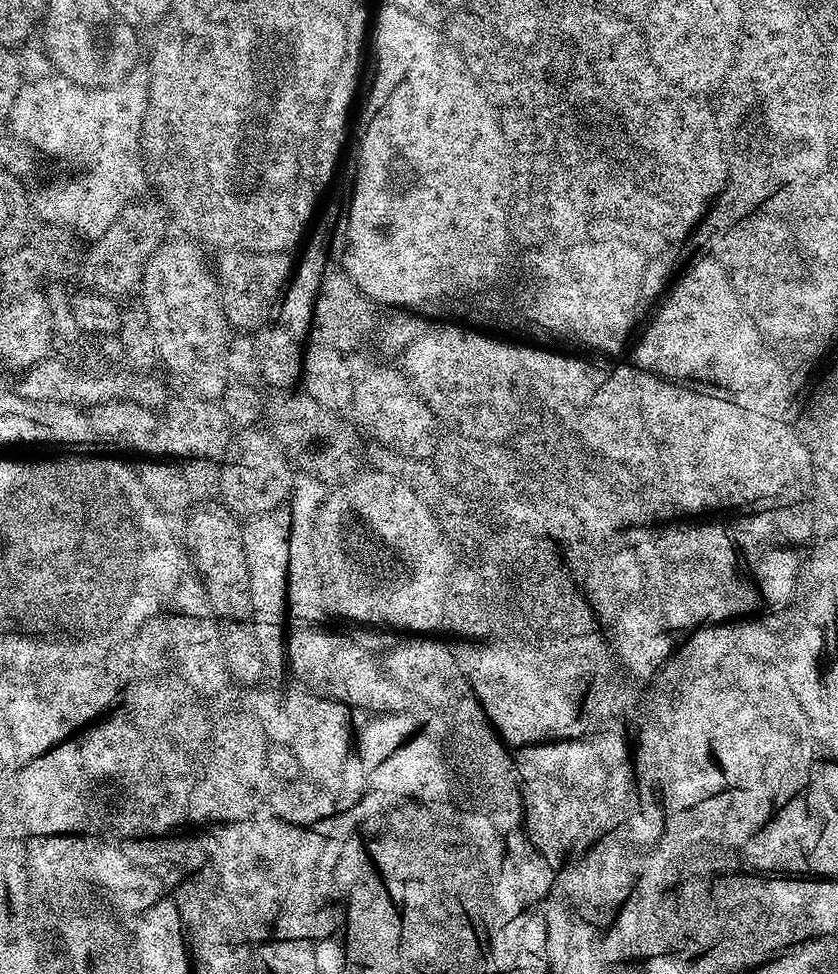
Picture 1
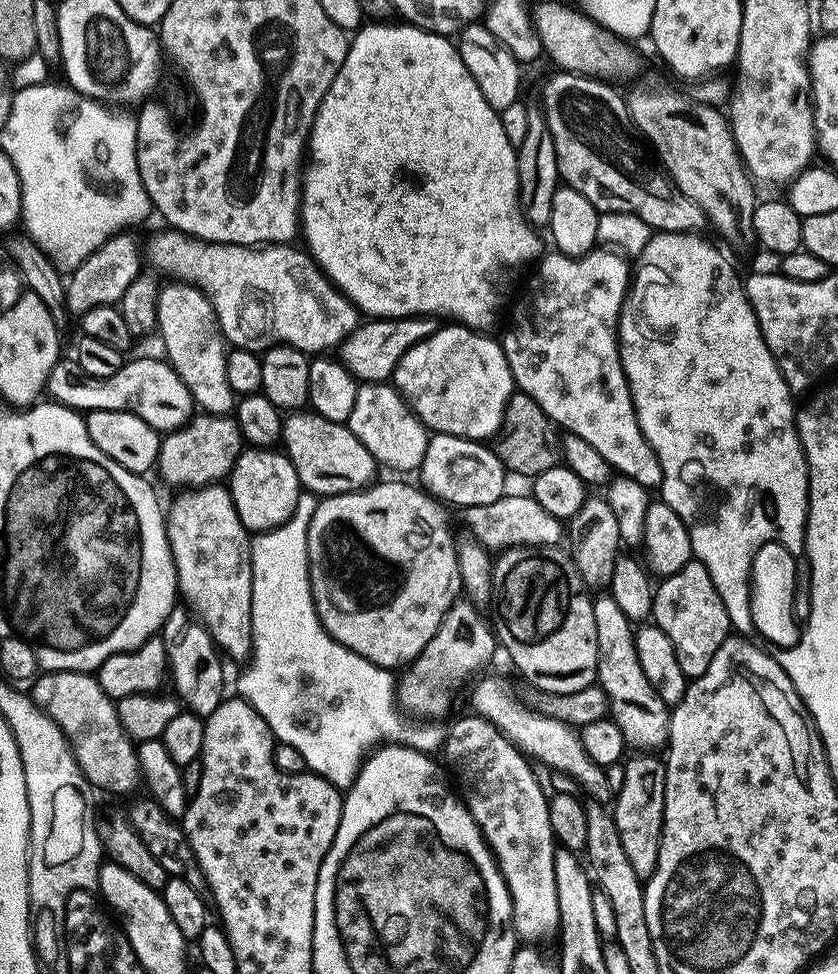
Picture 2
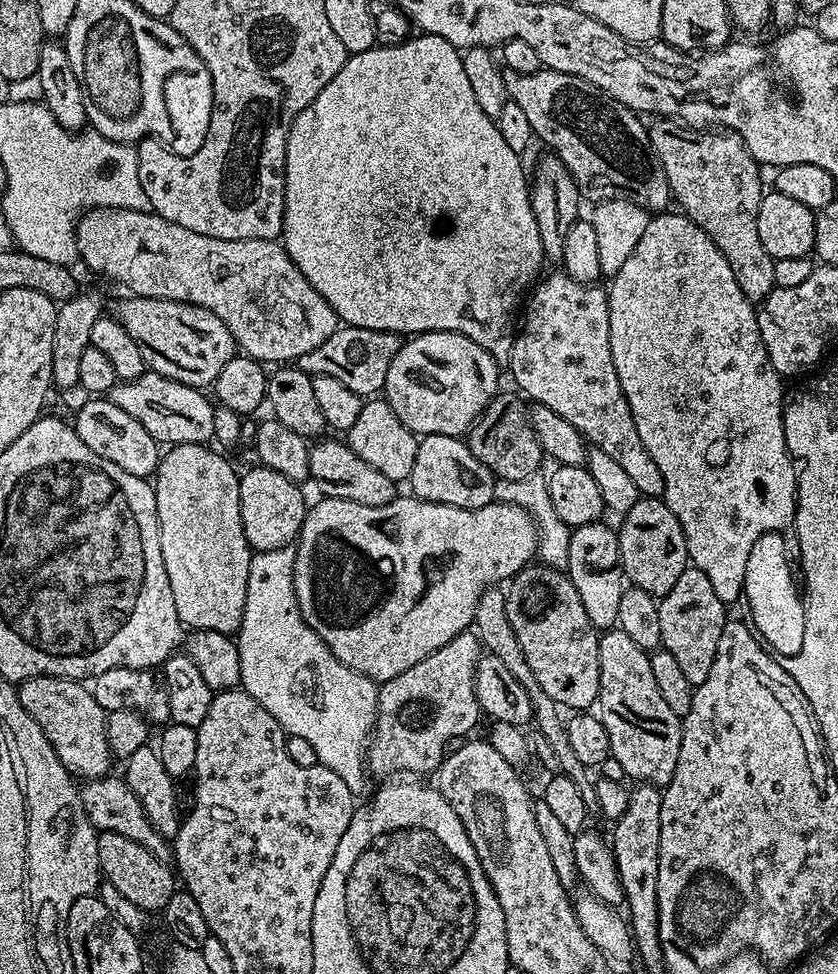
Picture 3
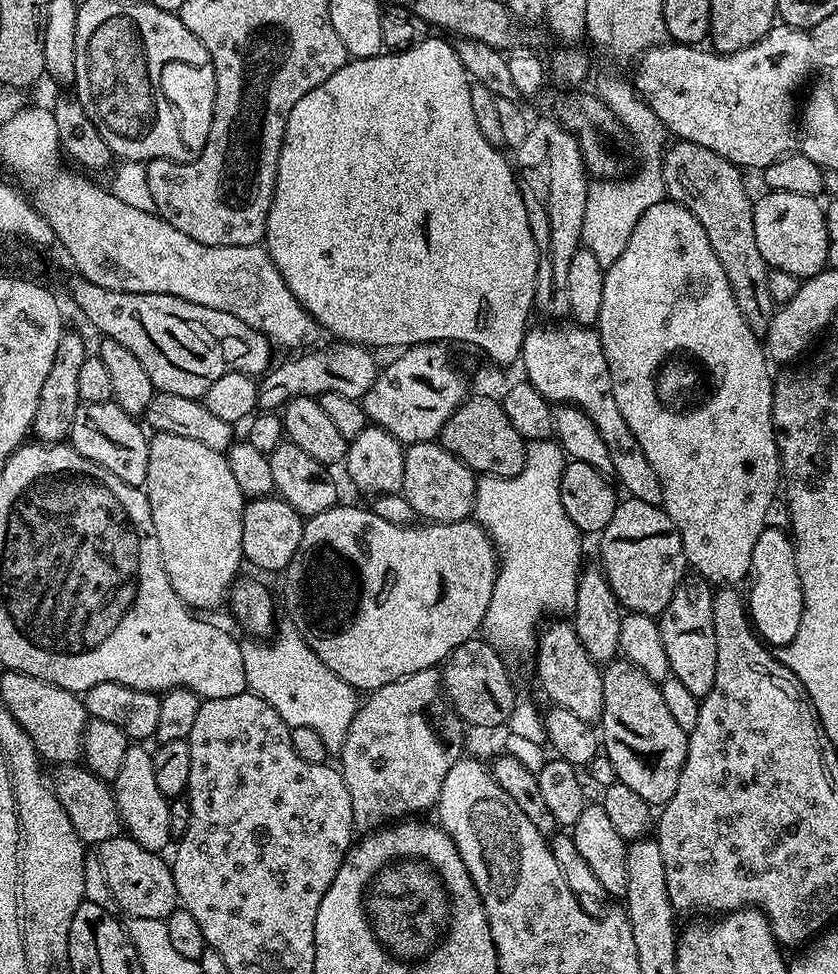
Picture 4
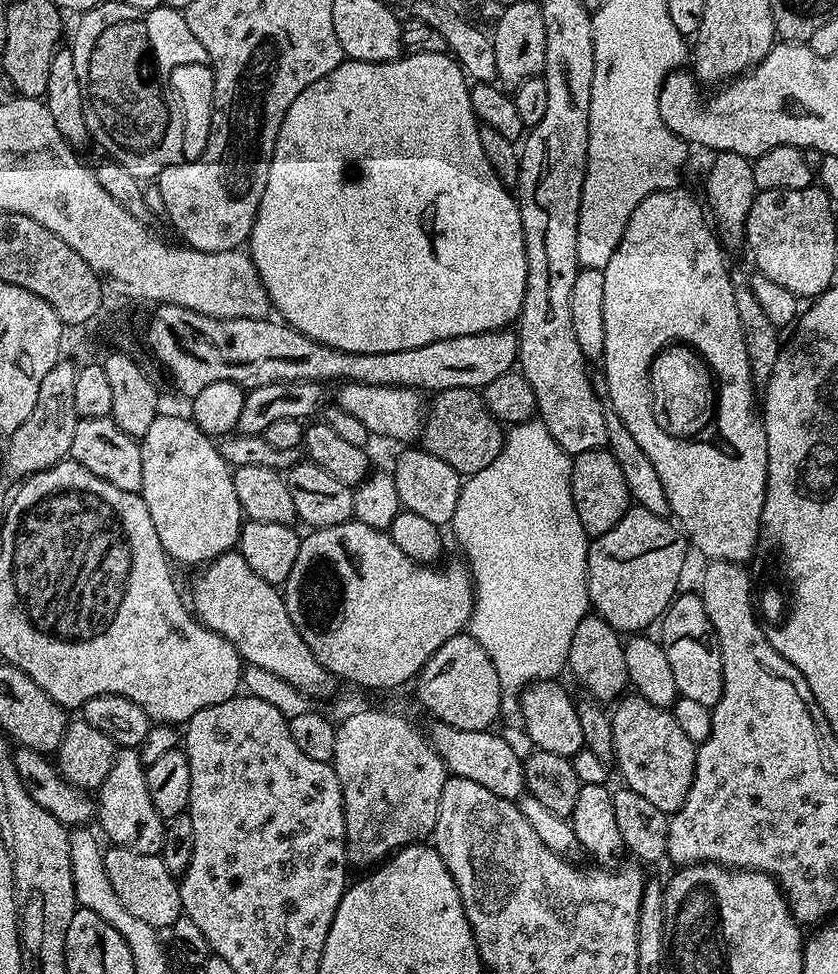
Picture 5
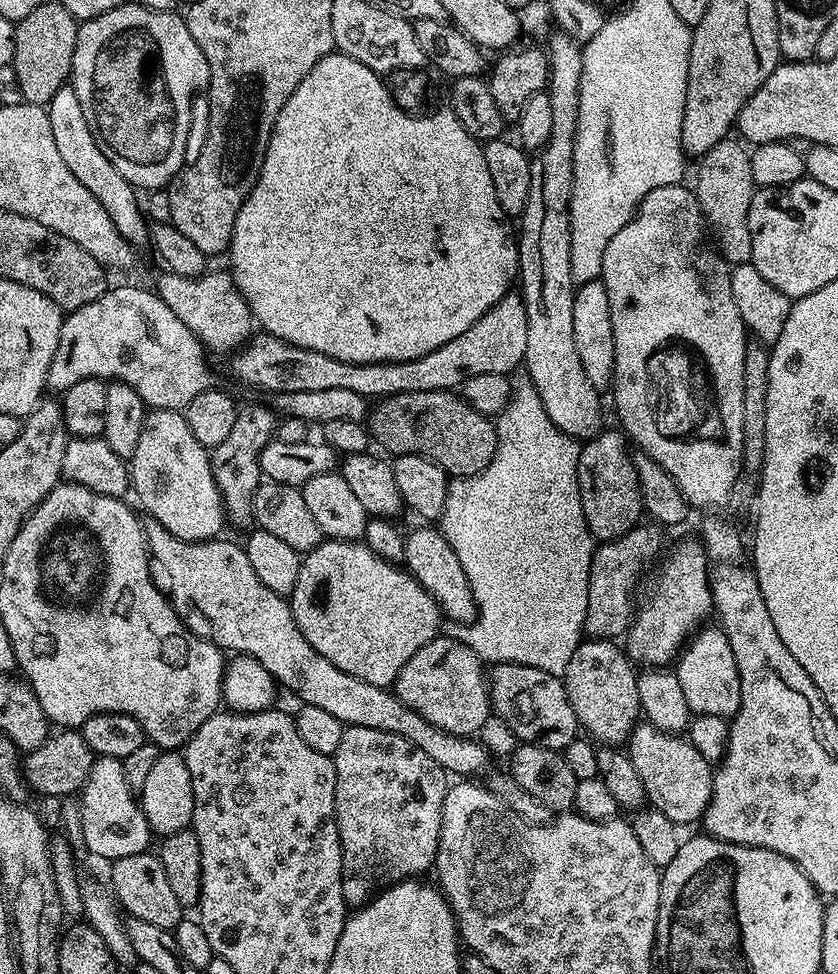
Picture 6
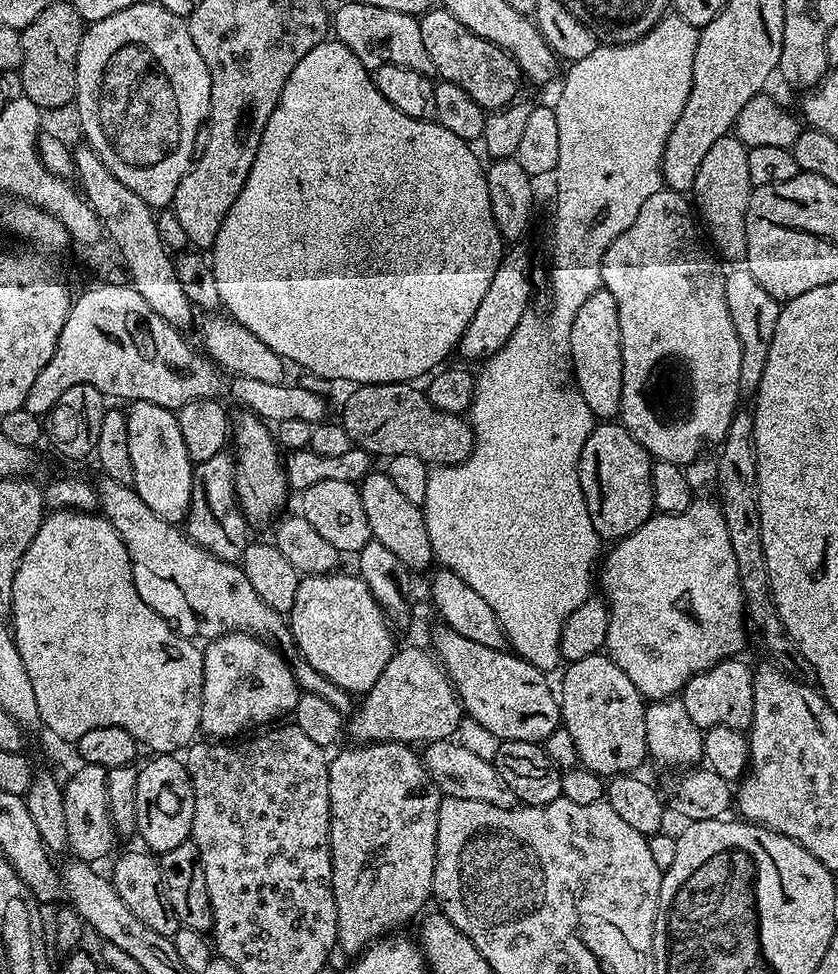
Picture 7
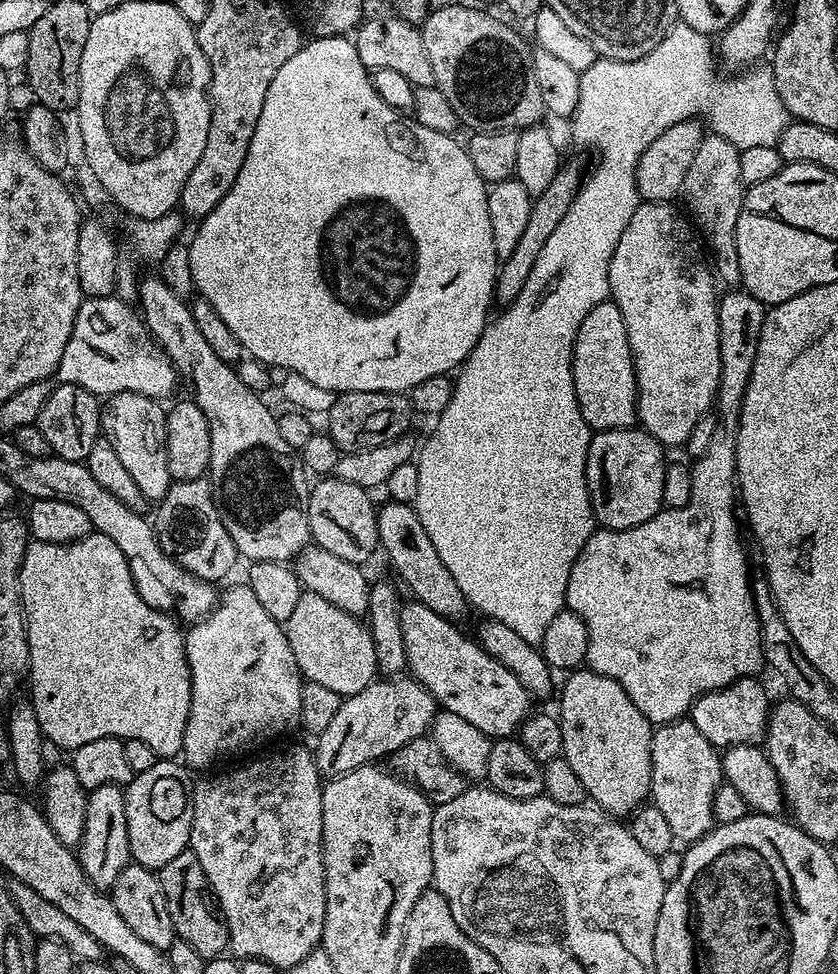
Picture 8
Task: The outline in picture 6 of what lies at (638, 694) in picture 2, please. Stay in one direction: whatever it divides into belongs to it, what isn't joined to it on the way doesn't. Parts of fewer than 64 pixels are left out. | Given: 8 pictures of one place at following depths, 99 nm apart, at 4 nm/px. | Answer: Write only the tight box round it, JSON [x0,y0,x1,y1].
[626,722,713,826]

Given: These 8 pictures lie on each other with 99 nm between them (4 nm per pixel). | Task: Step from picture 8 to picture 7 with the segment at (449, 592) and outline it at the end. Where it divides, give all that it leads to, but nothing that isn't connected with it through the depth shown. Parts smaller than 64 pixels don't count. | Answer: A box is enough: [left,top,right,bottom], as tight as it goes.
[358,470,434,573]

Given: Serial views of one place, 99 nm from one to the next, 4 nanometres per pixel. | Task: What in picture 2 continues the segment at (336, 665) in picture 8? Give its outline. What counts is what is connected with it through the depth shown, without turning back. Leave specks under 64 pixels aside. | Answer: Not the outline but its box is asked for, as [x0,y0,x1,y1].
[308,478,562,670]

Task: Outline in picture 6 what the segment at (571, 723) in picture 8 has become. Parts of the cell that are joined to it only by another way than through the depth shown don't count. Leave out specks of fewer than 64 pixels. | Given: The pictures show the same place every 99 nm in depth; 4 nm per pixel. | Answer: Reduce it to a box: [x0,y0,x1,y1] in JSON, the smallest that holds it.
[562,639,642,746]

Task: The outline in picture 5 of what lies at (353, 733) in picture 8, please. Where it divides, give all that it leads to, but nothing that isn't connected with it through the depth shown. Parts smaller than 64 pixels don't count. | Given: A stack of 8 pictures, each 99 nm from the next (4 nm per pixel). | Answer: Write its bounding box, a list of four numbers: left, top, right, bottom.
[415,634,500,731]

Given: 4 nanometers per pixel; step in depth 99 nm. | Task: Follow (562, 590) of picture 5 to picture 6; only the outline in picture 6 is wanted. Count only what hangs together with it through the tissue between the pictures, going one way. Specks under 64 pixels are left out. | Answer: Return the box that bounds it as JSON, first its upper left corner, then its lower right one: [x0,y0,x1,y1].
[438,382,594,677]

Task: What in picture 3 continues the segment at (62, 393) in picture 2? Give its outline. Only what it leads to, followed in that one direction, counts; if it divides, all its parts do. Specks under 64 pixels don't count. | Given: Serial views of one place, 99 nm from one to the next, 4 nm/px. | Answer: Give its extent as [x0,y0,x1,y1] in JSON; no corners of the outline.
[110,370,214,446]

